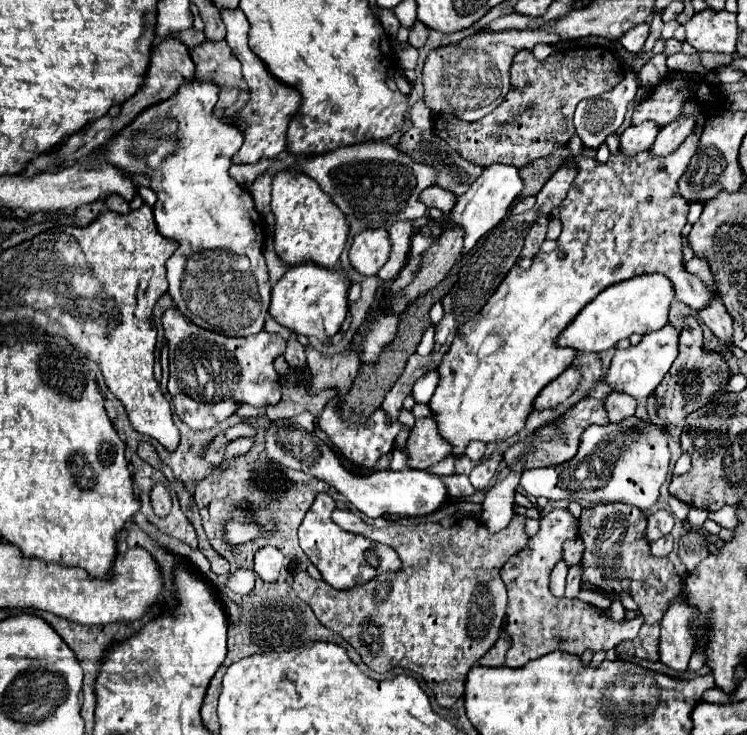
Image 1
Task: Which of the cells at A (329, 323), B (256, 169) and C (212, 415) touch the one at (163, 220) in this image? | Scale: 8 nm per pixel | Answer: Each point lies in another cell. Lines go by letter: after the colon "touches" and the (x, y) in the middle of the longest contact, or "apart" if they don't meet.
A: touches (270, 300)
B: touches (235, 178)
C: touches (213, 330)

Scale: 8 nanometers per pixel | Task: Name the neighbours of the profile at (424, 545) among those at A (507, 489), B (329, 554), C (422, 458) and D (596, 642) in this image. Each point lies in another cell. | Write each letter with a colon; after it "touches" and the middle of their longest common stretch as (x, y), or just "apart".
A: touches (489, 528)
B: touches (371, 540)
C: apart
D: touches (505, 583)

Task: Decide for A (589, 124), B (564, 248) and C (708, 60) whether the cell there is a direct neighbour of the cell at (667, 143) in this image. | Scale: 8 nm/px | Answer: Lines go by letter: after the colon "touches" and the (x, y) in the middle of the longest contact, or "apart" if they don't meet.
A: apart
B: touches (675, 149)
C: apart

